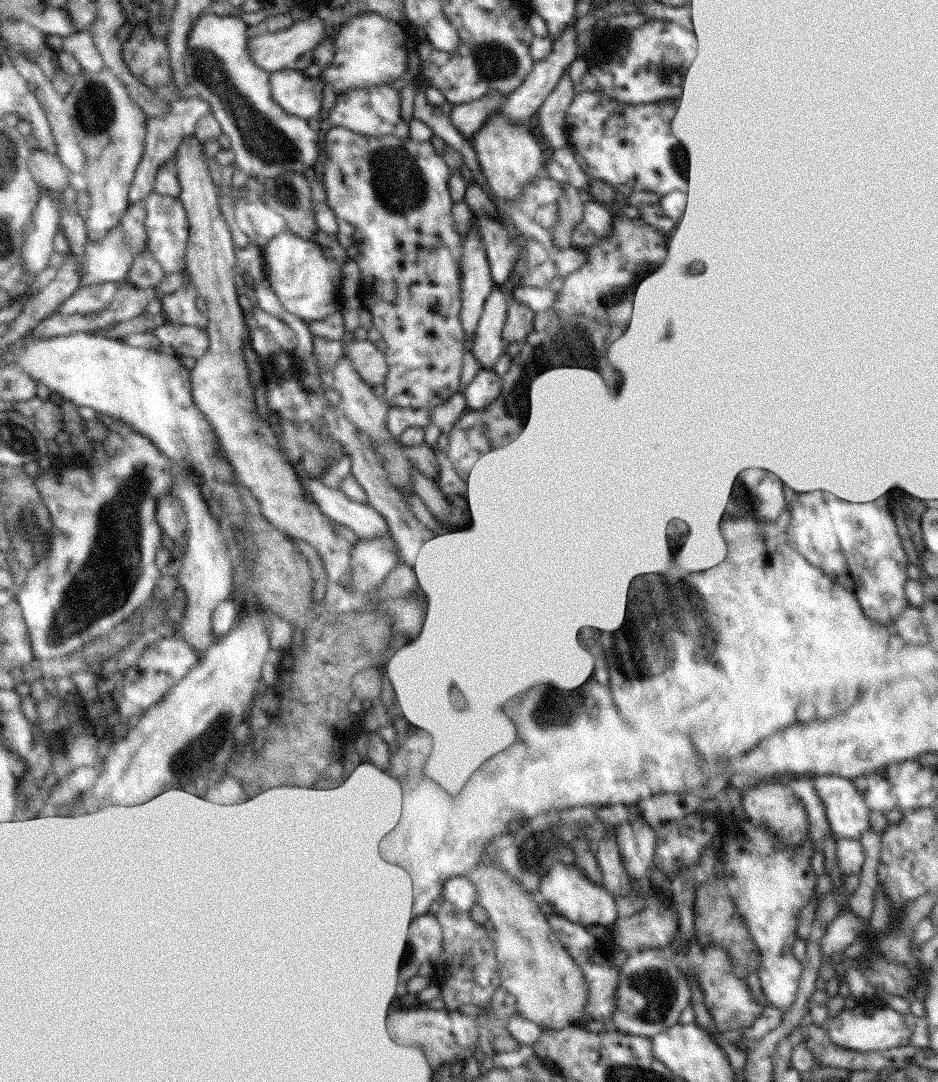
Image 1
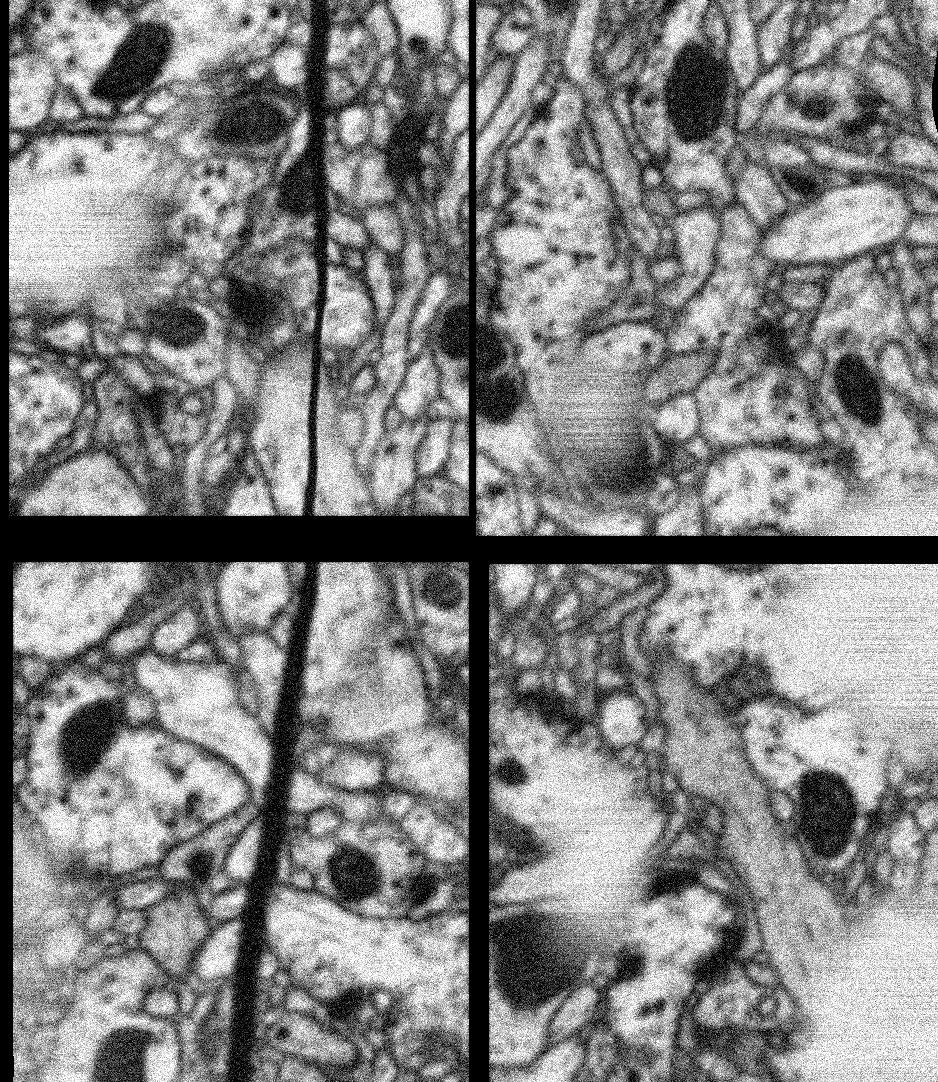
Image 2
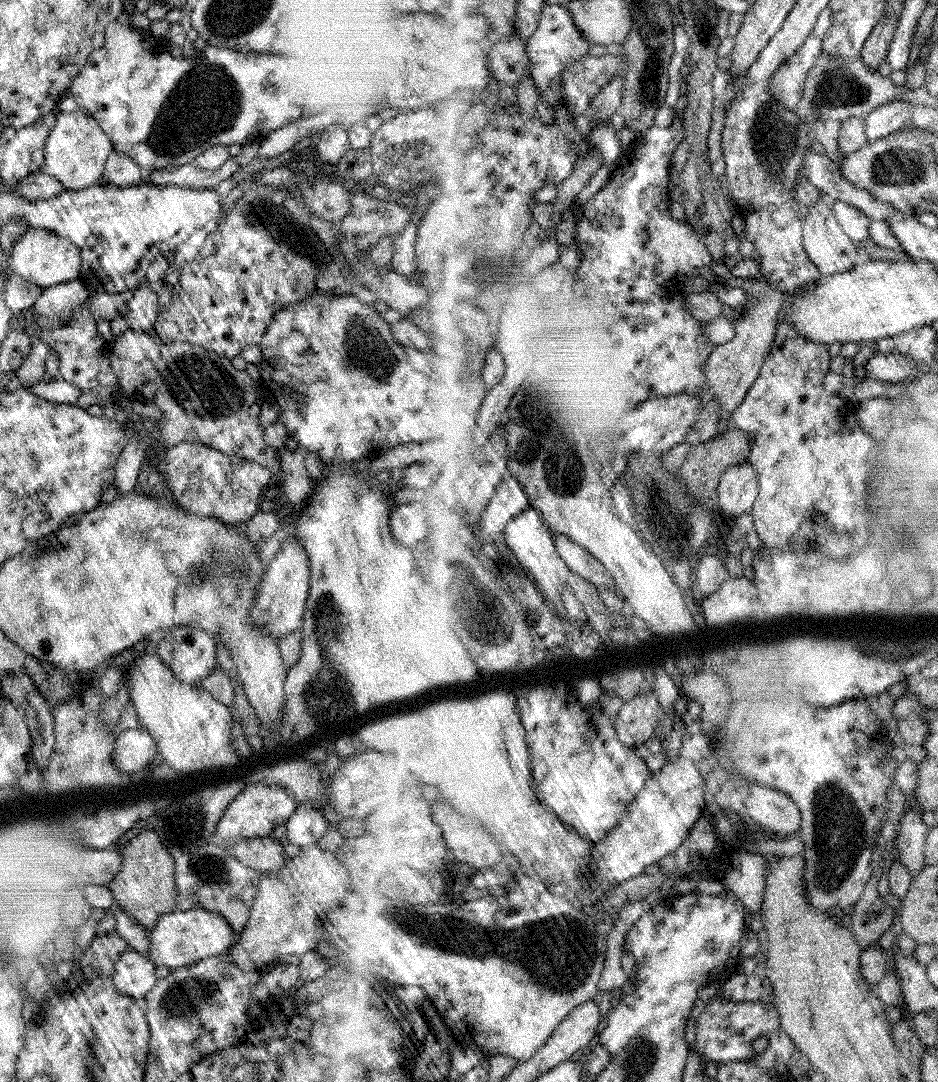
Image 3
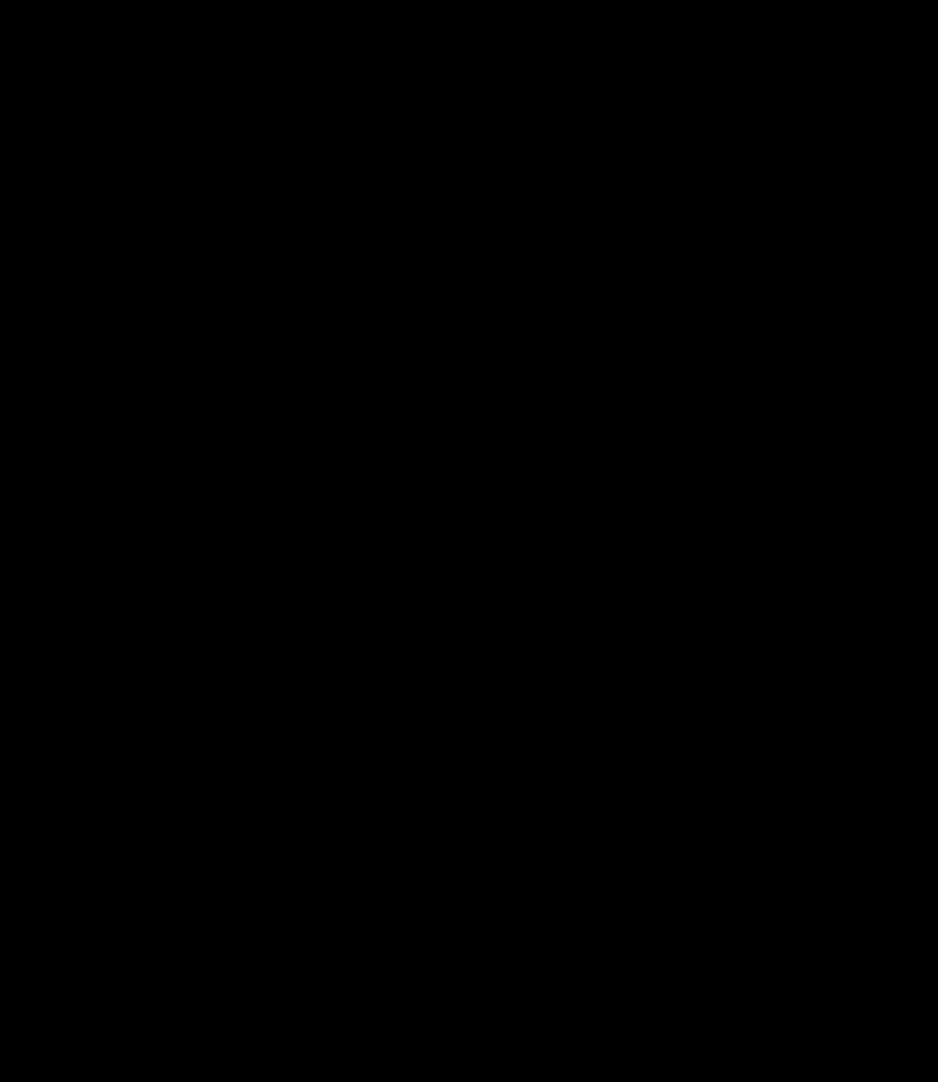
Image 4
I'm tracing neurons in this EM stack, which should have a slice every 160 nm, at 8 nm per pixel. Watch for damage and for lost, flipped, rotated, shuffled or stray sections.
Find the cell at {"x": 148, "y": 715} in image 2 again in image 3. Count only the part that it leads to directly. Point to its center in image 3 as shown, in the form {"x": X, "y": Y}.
{"x": 133, "y": 752}

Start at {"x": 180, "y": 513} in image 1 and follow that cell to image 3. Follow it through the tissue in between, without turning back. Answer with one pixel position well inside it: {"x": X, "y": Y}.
{"x": 739, "y": 489}

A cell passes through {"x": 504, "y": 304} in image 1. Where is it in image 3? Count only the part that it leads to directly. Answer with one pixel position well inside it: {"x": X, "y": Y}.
{"x": 433, "y": 235}

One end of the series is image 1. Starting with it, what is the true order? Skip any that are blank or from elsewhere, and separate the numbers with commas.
1, 3, 2

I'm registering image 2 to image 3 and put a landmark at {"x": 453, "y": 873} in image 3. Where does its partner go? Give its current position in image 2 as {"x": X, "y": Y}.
{"x": 419, "y": 880}

